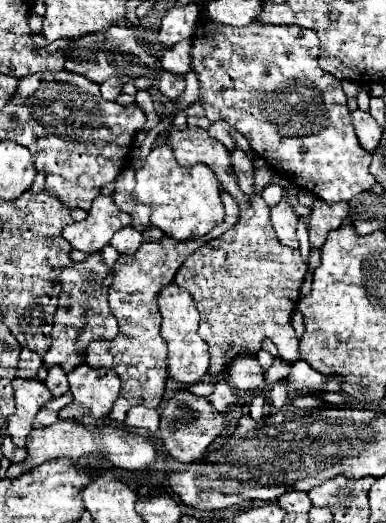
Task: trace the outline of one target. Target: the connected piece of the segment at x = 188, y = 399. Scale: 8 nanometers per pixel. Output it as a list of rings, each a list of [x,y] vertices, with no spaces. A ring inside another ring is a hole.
[[[180,389],[174,393],[170,401],[164,403],[160,411],[160,429],[158,437],[164,443],[166,453],[180,463],[198,463],[206,453],[206,447],[226,429],[226,419],[222,413],[214,411],[214,407],[204,399]]]

